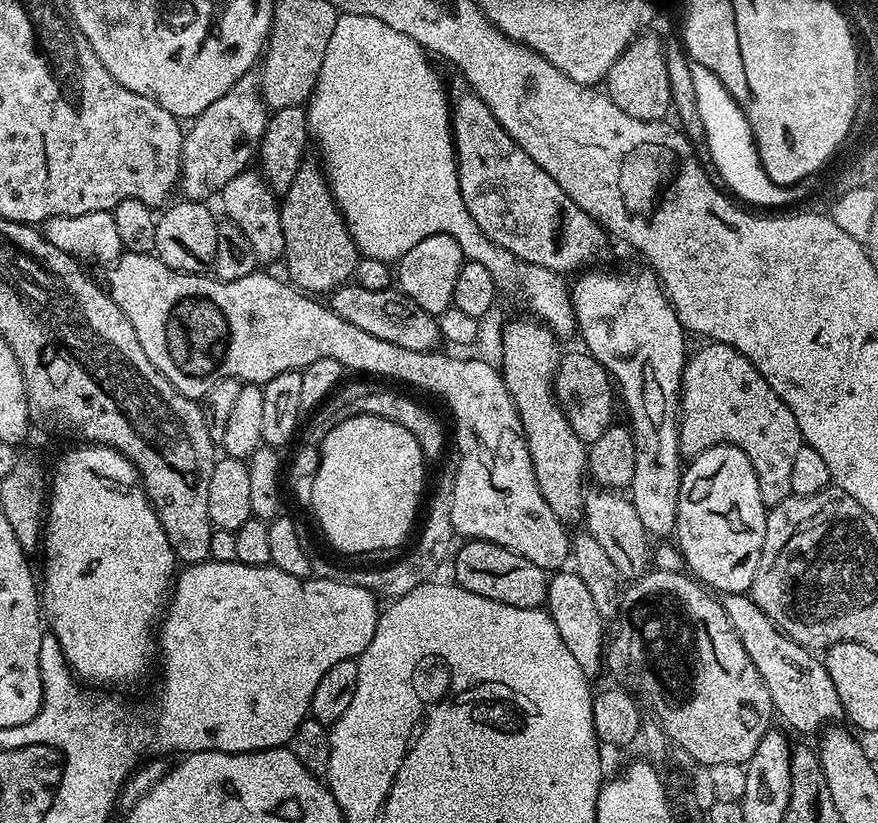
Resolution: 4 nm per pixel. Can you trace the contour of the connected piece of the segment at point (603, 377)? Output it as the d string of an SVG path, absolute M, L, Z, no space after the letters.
M565 351L561 355L556 366L556 375L552 377L552 392L574 434L582 441L591 442L602 438L602 434L606 434L606 430L613 427L614 384L608 371L589 352L579 351Z

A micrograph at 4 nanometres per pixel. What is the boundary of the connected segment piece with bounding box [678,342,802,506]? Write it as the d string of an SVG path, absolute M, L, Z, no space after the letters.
M715 342L705 343L705 348L700 348L696 353L687 357L684 373L680 379L680 398L678 401L678 423L680 425L680 455L684 458L697 456L699 452L705 452L707 448L712 448L716 444L735 444L738 450L742 450L742 454L746 454L746 458L750 458L750 466L754 466L754 474L758 478L758 490L762 494L762 502L766 506L780 504L787 496L792 495L792 487L790 486L790 473L794 466L794 457L798 454L798 450L802 447L802 437L798 430L798 422L794 422L794 414L790 414L790 410L786 406L786 402L782 402L782 398L778 398L778 394L774 394L774 390L766 382L766 378L762 378L762 374L758 374L758 370L752 365L744 355L738 350L734 350L725 344L717 344Z

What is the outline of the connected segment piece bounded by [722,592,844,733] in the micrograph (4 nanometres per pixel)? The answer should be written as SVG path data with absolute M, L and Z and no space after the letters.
M729 592L722 603L730 626L734 626L750 662L754 662L762 682L766 682L766 690L770 690L772 706L779 719L781 716L796 732L816 733L829 722L841 719L844 707L838 698L838 690L834 690L834 682L830 682L823 659L813 649L804 648L790 639L775 622L762 614L751 595Z

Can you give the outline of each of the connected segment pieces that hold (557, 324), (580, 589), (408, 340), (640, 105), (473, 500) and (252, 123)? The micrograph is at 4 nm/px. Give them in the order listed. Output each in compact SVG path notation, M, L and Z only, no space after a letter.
M345 12L336 17L334 34L330 34L330 42L326 45L326 54L322 58L322 66L316 79L316 85L312 95L308 97L306 105L308 130L314 144L316 140L317 146L320 147L320 156L324 159L322 171L328 177L328 187L331 188L332 196L340 207L340 213L344 215L344 221L348 223L348 229L354 238L356 247L360 249L361 257L369 256L379 260L399 262L413 246L418 246L418 242L422 242L422 238L430 238L430 234L450 234L450 238L454 238L462 246L462 254L465 260L482 262L482 266L486 266L486 270L490 270L490 274L494 274L494 282L501 293L517 292L522 299L528 300L528 308L533 312L529 313L544 327L551 330L553 336L563 338L563 336L570 335L571 332L573 335L577 331L577 326L576 315L572 309L572 293L569 281L561 273L551 272L542 266L527 264L524 260L519 260L514 254L510 254L510 250L495 244L479 229L466 208L466 202L463 201L459 188L459 170L457 168L456 147L453 144L449 89L445 82L443 84L440 81L439 74L432 69L432 64L428 60L431 60L429 53L425 52L418 42L414 42L414 38L406 38L406 34L398 34L398 30L386 26L386 22L382 22L378 18Z
M575 570L557 571L549 579L546 611L548 617L554 622L562 642L566 645L566 650L570 650L574 662L578 662L578 670L582 670L582 674L586 677L595 678L600 670L602 672L602 661L605 659L604 626L606 626L606 620L594 606L593 595L590 594L589 587L582 582L582 578Z
M347 284L331 293L330 307L340 317L361 327L366 333L408 350L427 353L441 339L437 317L422 310L413 299L394 288L372 291L357 284Z
M652 30L645 31L630 41L628 48L610 66L606 77L608 97L614 102L614 106L618 106L618 110L626 110L630 118L664 120L667 112L669 115L672 95L670 78L666 78L665 47L665 41L660 41Z
M448 360L440 368L440 392L456 423L456 452L460 455L460 461L454 464L456 477L450 502L453 533L460 538L488 540L509 548L545 570L563 569L570 560L570 538L564 534L565 525L561 524L554 510L546 506L542 490L538 490L538 478L534 478L530 450L524 440L524 427L499 367L484 360Z
M255 71L246 73L218 102L210 102L202 114L187 125L180 159L179 195L185 200L207 201L223 192L226 182L245 171L259 153L260 141L266 134L270 109L260 91L262 80Z

